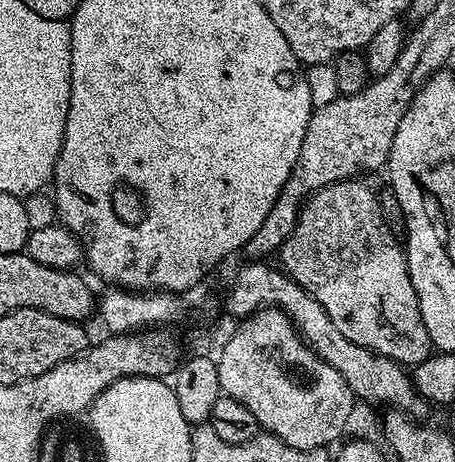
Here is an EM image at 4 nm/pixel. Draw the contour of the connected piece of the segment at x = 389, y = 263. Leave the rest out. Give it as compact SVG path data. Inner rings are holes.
M364 180L335 182L317 190L300 207L294 232L280 245L279 265L284 273L298 283L330 316L334 328L354 344L373 350L375 354L386 356L411 368L426 360L434 353L422 312L418 308L418 296L408 271L408 255L402 249L402 242L386 226L383 210L379 206L377 191L371 190Z

